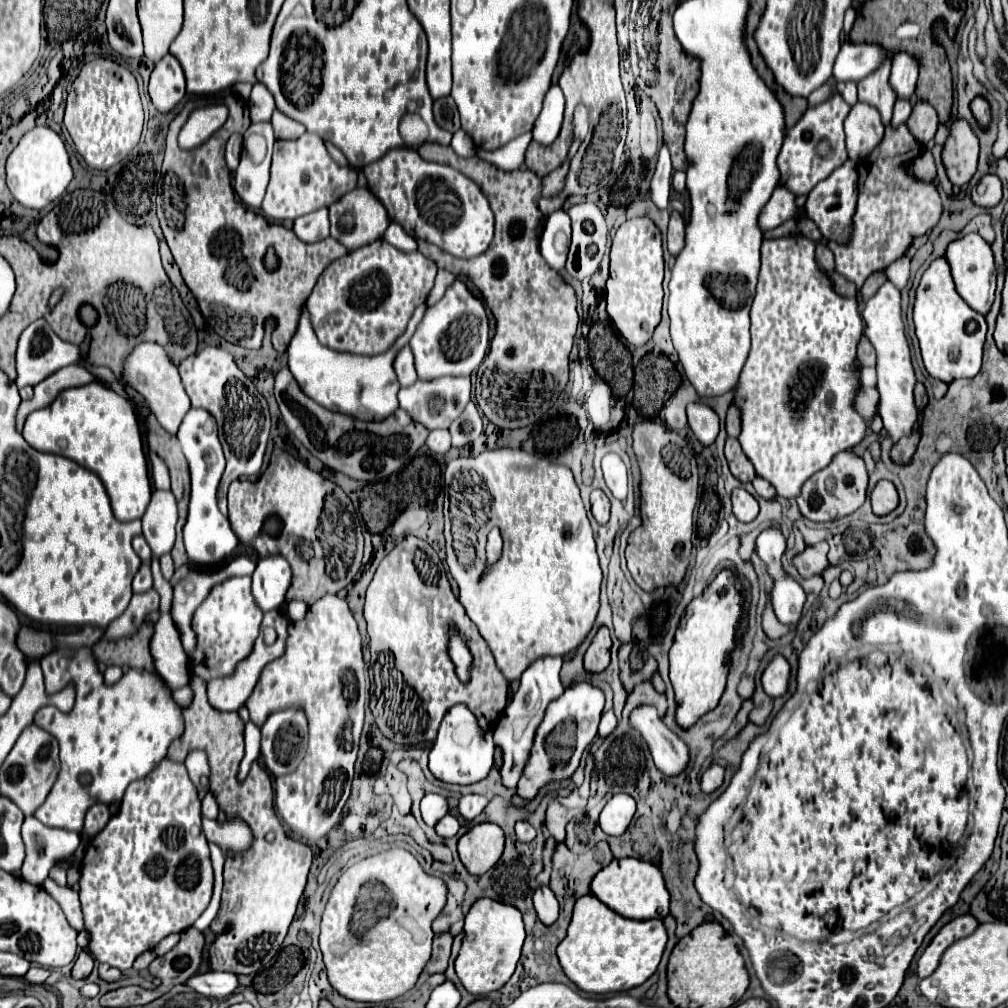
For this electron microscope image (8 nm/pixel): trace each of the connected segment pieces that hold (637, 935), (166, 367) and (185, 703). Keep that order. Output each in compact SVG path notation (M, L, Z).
M588 894L576 900L568 936L558 946L558 958L566 976L588 994L626 992L644 984L658 968L668 942L662 920L630 920Z
M154 342L138 344L126 360L124 378L126 378L126 384L130 384L134 390L138 390L144 396L148 408L158 418L160 426L168 434L176 434L182 424L182 418L190 410L190 400L188 400L188 394L184 392L182 382L180 382L178 368L170 362L170 358L166 356L166 350Z
M186 684L186 686L182 686L182 688L178 688L178 690L174 690L174 700L176 700L176 704L180 706L180 708L188 708L190 706L190 702L192 702L192 688L190 688L190 684Z

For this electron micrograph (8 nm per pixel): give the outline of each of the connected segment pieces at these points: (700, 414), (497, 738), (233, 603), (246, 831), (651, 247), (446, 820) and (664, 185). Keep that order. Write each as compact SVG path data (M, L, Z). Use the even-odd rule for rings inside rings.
M700 402L688 404L688 424L694 432L694 436L704 444L710 446L720 430L720 422L718 422L718 414Z
M550 656L550 658L544 658L544 660L536 660L536 664L526 668L524 676L520 678L518 692L514 694L510 706L504 710L500 722L494 730L494 744L504 754L500 774L502 774L502 784L506 788L516 788L516 782L520 778L520 770L524 768L524 762L530 756L530 748L532 748L532 742L534 742L534 732L536 732L538 724L542 722L546 706L564 692L564 686L560 682L562 662L564 662L562 658L552 658Z
M234 576L216 584L194 612L192 630L196 634L196 650L190 654L190 672L196 674L198 670L196 676L204 682L212 678L232 676L236 664L248 658L252 652L264 612L258 608L250 592L250 582L250 576Z
M202 818L202 832L208 842L214 842L222 848L222 852L244 852L252 844L252 832L248 824L234 818L234 822L222 822ZM232 848L232 850L230 850Z
M650 218L626 220L612 238L609 278L606 282L606 310L615 329L630 344L642 346L652 338L660 322L664 290L664 257L660 230Z
M446 814L446 816L436 824L436 832L438 832L438 836L442 836L442 838L452 838L452 836L456 836L458 828L460 828L458 820L456 820L454 816L450 816L450 814Z
M662 146L660 156L658 156L658 164L656 164L656 172L650 180L650 198L660 210L668 208L670 188L672 188L672 162L670 162L668 148Z

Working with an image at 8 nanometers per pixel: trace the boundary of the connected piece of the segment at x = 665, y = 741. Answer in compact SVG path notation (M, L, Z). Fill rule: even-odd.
M642 706L636 708L630 716L632 728L636 728L654 758L658 770L666 776L678 776L678 772L686 770L690 764L690 750L688 746L672 732L668 726L658 718L656 708Z

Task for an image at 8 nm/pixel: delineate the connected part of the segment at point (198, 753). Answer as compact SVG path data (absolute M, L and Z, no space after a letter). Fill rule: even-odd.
M192 750L190 754L188 754L188 758L186 758L186 770L188 770L188 774L190 774L190 780L194 782L194 786L196 786L196 790L198 790L198 796L200 796L200 800L206 796L206 792L208 792L208 786L202 786L200 784L200 778L202 776L206 776L206 778L210 778L210 766L208 766L208 760L206 760L206 754L202 752L202 750Z

